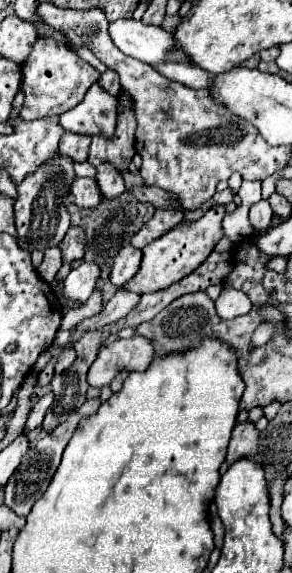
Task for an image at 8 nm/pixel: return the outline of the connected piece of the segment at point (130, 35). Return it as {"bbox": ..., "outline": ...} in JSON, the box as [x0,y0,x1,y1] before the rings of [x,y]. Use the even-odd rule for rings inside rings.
{"bbox":[112,19,192,65],"outline":[[[118,19],[112,25],[112,43],[134,59],[140,59],[148,65],[160,63],[182,63],[192,65],[186,53],[176,45],[174,35],[162,27],[144,25],[134,19]]]}

